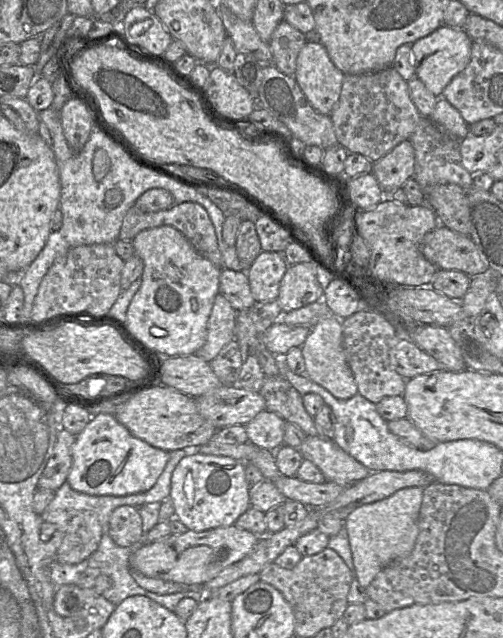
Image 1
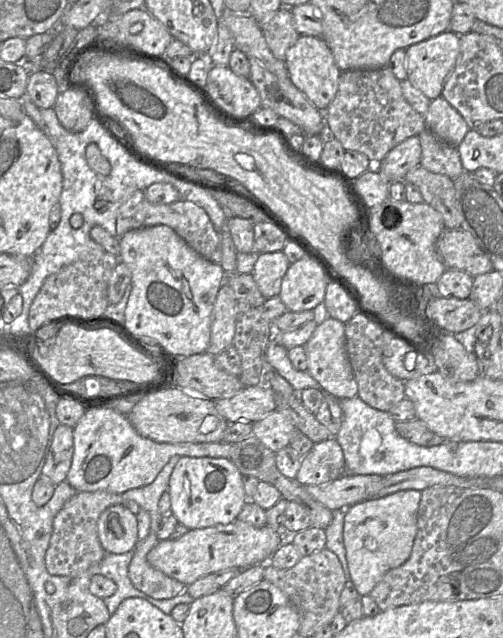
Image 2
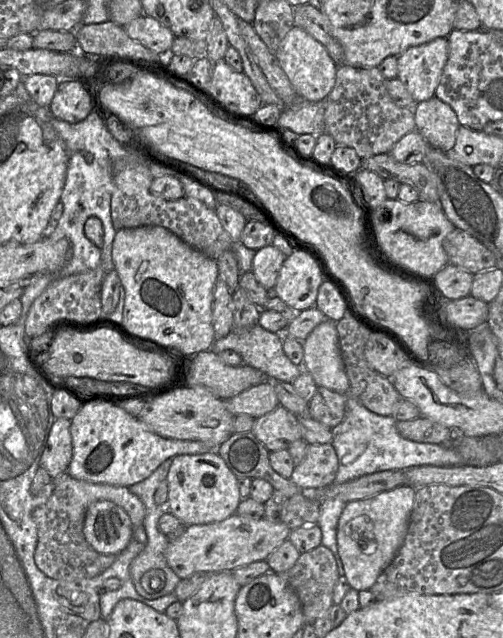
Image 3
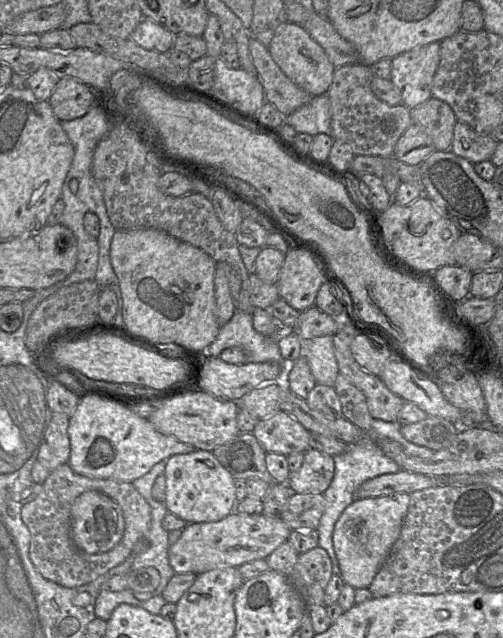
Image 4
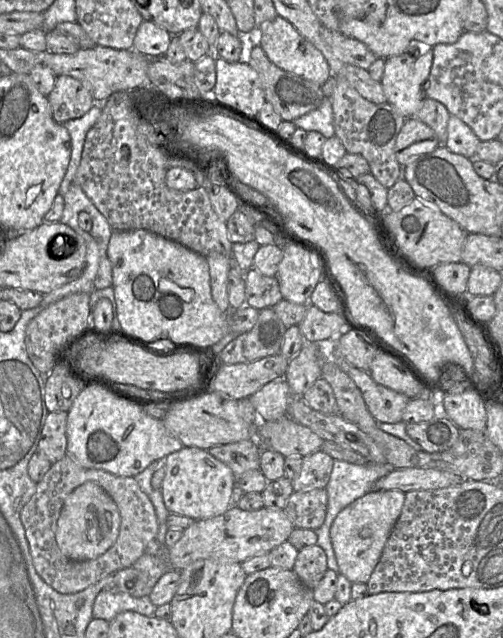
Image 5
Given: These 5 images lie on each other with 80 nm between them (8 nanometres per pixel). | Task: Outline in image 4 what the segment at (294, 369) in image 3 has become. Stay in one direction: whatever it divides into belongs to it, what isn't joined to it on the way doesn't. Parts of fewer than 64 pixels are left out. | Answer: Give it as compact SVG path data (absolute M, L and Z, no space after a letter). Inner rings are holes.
M236 310L233 317L226 324L224 324L223 326L220 327L220 330L219 330L219 333L218 333L216 339L214 340L214 342L211 345L209 345L209 347L207 348L207 351L205 353L211 357L219 357L223 350L230 348L230 347L239 347L240 349L242 349L247 356L247 362L279 363L279 364L283 365L283 367L286 371L287 371L287 363L293 363L293 362L286 362L285 359L282 357L276 338L264 336L254 329L251 312L243 312L241 310Z

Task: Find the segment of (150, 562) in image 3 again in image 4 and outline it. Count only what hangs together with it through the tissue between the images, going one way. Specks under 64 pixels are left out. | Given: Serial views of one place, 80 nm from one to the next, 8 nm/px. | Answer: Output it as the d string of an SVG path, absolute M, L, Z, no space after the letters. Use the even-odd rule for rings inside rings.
M153 498L151 507L151 524L148 533L149 548L135 558L132 563L132 570L154 567L160 573L160 584L154 593L161 595L168 581L176 574L169 563L169 540L168 531L164 529L162 521L168 509L164 502Z

